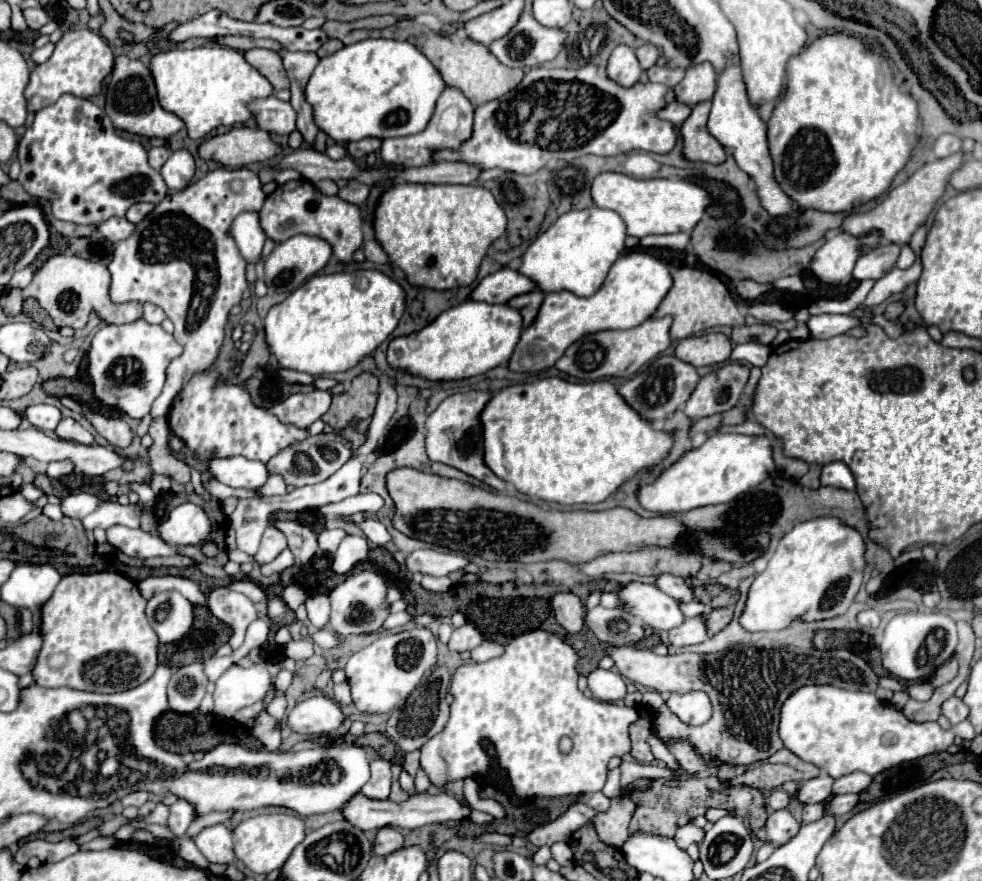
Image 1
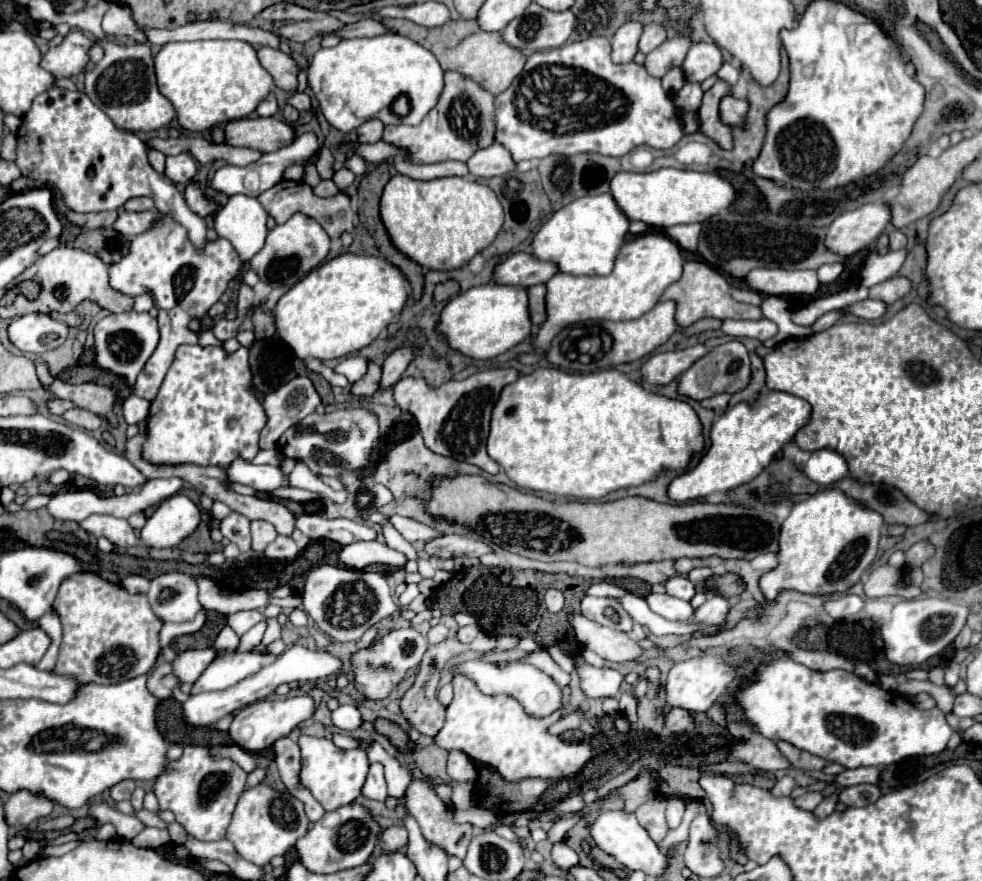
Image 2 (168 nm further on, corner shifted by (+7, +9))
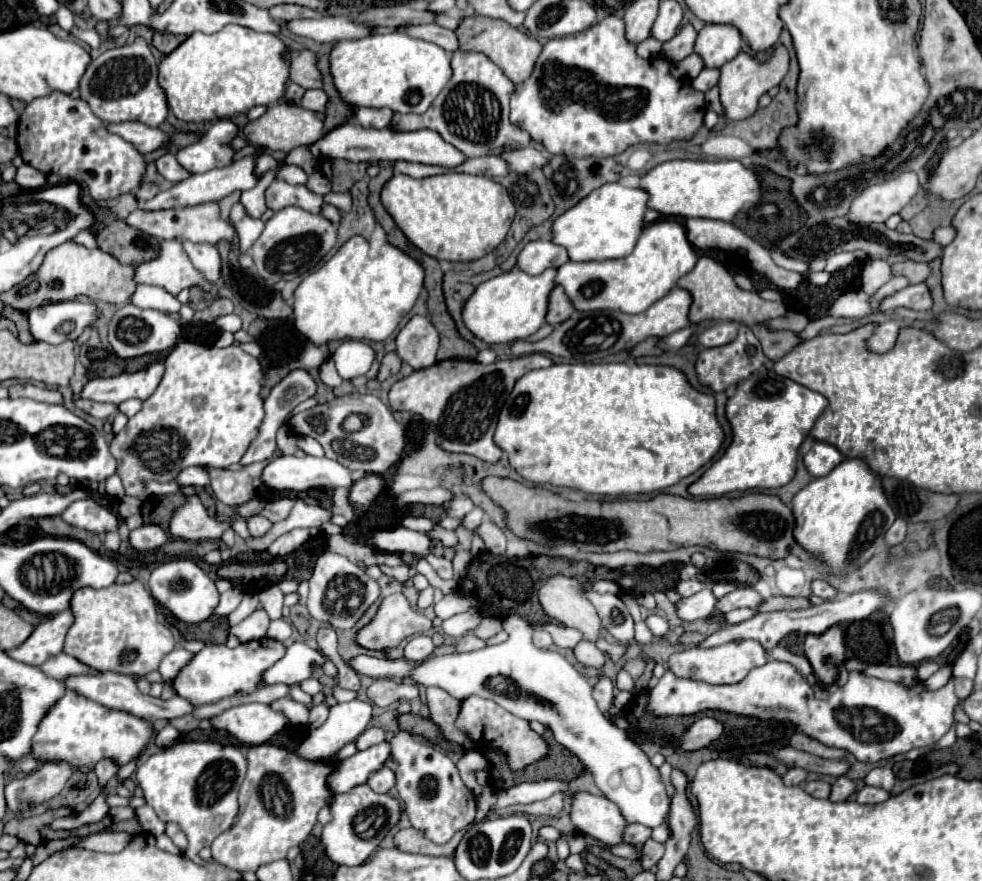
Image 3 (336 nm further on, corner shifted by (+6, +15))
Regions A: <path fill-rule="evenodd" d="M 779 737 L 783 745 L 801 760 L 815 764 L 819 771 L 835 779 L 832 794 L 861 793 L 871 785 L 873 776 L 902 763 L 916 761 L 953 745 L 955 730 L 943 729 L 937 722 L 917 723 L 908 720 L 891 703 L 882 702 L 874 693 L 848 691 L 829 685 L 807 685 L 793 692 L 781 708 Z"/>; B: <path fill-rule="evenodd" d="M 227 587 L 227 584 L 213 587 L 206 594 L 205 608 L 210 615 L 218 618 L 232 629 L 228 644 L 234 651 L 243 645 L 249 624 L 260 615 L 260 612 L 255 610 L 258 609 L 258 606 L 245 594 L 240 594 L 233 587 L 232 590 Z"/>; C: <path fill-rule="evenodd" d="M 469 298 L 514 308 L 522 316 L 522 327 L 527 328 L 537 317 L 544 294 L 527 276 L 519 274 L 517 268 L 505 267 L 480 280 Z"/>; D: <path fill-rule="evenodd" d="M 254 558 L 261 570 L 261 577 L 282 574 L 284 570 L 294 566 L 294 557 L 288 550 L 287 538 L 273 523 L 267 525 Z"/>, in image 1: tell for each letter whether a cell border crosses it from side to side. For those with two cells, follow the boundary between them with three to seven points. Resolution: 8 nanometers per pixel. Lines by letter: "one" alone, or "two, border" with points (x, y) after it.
A: two, border (872, 777), (864, 771), (856, 770), (840, 775), (835, 779)
B: one
C: two, border (535, 289), (533, 288), (525, 293), (515, 295), (505, 303)
D: two, border (287, 549), (283, 549), (271, 561), (261, 563), (258, 566)

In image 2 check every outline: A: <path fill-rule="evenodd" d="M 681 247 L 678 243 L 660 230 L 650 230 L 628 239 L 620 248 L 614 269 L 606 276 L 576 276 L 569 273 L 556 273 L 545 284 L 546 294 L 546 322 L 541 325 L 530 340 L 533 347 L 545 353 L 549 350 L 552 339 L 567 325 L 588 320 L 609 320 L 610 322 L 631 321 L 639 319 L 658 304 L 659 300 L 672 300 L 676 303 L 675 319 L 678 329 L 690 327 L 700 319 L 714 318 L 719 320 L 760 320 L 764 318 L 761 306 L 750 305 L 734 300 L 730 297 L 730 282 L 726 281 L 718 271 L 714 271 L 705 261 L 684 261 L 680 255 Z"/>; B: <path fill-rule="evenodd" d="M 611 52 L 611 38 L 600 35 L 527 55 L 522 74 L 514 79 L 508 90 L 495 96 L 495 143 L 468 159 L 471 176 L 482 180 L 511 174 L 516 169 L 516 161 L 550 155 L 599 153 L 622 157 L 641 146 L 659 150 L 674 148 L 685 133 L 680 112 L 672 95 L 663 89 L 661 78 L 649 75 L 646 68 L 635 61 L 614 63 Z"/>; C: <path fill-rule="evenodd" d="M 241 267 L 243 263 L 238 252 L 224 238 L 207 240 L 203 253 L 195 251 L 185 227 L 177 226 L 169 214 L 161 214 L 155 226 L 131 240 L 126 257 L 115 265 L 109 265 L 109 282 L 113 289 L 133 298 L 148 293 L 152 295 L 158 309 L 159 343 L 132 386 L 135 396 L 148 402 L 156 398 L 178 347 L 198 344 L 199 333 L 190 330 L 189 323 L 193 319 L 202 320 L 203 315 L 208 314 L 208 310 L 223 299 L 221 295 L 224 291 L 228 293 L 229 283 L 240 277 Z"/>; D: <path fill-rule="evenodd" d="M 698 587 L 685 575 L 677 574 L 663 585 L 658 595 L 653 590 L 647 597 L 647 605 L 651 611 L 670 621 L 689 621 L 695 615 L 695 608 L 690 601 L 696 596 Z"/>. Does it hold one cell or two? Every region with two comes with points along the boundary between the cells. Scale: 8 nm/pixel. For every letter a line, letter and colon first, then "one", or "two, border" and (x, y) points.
A: two, border (685, 261), (682, 265), (680, 278), (672, 282), (661, 293), (660, 299)
B: two, border (495, 142), (500, 142), (516, 160)
C: one
D: two, border (663, 591), (676, 597), (689, 602)

